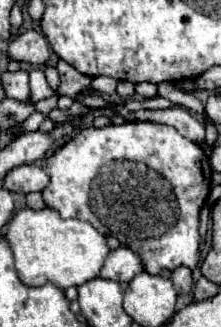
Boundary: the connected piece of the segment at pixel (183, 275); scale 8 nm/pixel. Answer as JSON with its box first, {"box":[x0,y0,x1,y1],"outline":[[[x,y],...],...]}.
{"box":[172,268,192,294],"outline":[[[176,268],[172,274],[172,282],[178,294],[190,294],[192,292],[192,272],[188,268]]]}

